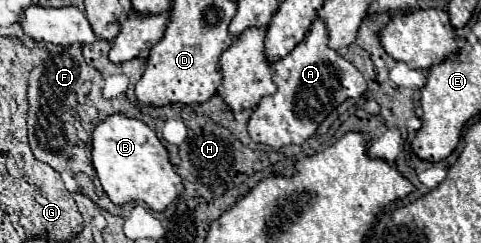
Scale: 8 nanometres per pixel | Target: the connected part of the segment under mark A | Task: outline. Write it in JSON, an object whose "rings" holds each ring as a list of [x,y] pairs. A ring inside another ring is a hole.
{"rings":[[[315,19],[305,39],[283,59],[273,63],[273,79],[277,83],[277,91],[269,97],[263,97],[249,119],[249,135],[255,143],[263,143],[269,147],[283,147],[297,143],[301,145],[309,139],[317,125],[345,99],[361,97],[367,89],[367,81],[355,69],[351,61],[347,61],[339,51],[329,45],[329,31],[323,19]]]}

